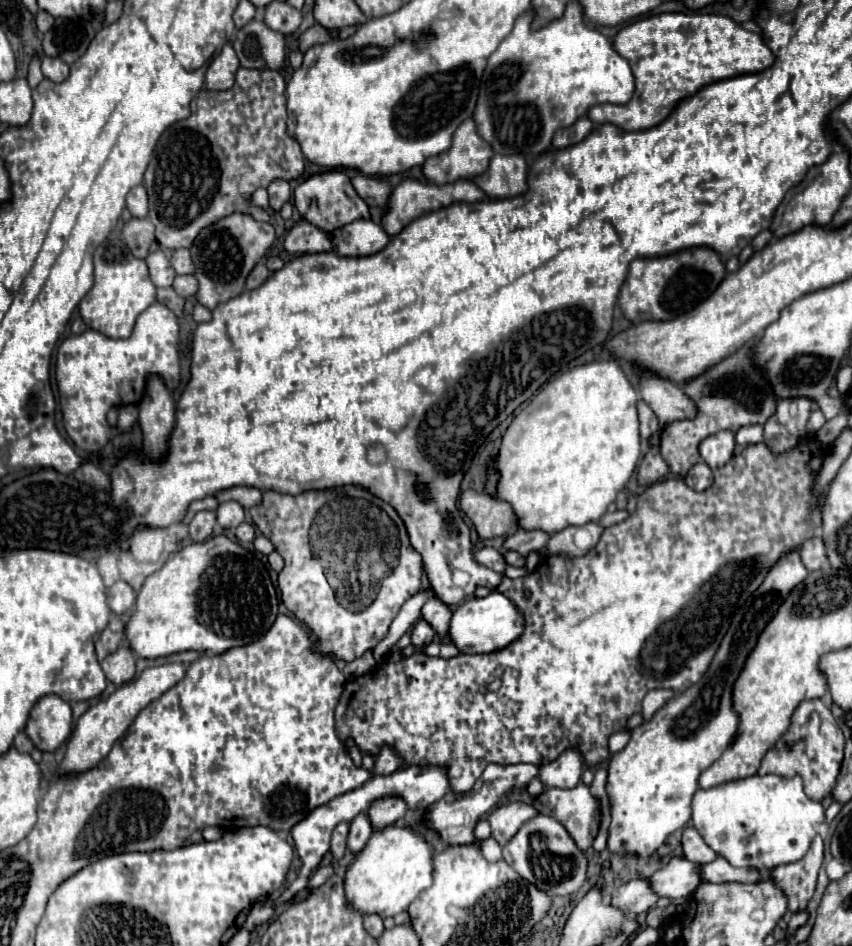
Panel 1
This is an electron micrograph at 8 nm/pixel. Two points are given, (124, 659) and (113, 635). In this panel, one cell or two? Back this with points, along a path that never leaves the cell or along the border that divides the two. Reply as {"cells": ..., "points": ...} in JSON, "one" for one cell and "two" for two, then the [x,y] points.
{"cells":"two","points":[[101,663],[104,661],[104,658],[108,656],[108,654],[112,654],[112,652],[115,652],[121,645],[126,643]]}

